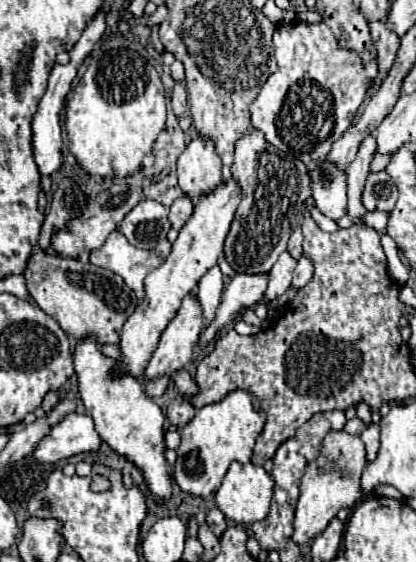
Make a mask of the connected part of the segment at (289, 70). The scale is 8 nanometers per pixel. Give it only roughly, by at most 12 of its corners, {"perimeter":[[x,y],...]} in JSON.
{"perimeter":[[324,23],[278,25],[250,103],[284,153],[326,159],[378,67]]}

